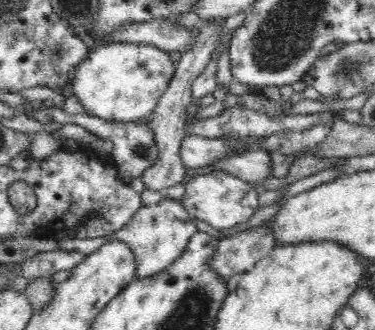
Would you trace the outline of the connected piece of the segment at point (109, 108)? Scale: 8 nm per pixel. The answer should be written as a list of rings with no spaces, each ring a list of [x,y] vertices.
[[[125,42],[94,44],[76,67],[68,90],[84,107],[87,115],[105,122],[139,122],[150,117],[165,93],[175,68],[168,52],[154,45]]]

